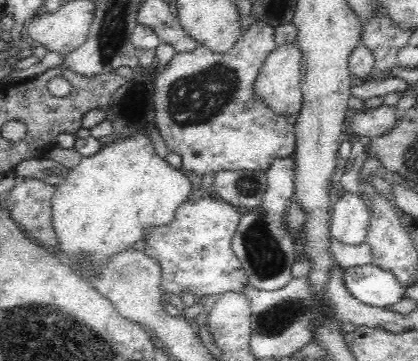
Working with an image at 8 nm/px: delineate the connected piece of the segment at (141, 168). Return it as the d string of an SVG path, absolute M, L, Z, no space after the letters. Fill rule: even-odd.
M133 134L127 135L127 138L123 140L111 139L105 141L105 144L101 151L89 158L83 158L78 166L69 172L67 179L56 186L56 192L52 200L52 227L56 231L56 237L59 238L61 248L56 252L60 253L66 260L70 260L72 263L72 256L75 254L85 254L84 262L93 262L97 259L103 259L106 255L115 255L119 252L127 252L131 249L131 246L137 242L138 238L142 236L142 228L147 225L161 225L163 223L169 223L173 220L179 206L186 202L187 198L190 198L189 192L191 192L191 184L187 180L187 176L183 172L175 169L173 166L169 166L165 160L161 160L155 153L154 145L150 138L147 138L145 134Z

